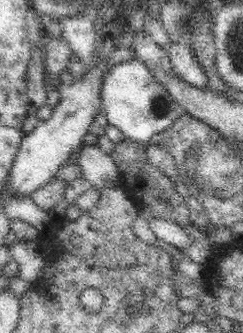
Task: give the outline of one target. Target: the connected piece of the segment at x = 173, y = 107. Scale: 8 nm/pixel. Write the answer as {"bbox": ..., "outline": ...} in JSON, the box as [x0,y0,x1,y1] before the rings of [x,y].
{"bbox":[101,58,185,143],"outline":[[[136,58],[121,62],[110,69],[101,94],[107,125],[116,127],[125,139],[136,143],[154,142],[156,135],[174,127],[176,121],[185,115],[184,109],[168,93],[166,86],[154,77],[148,65]]]}

